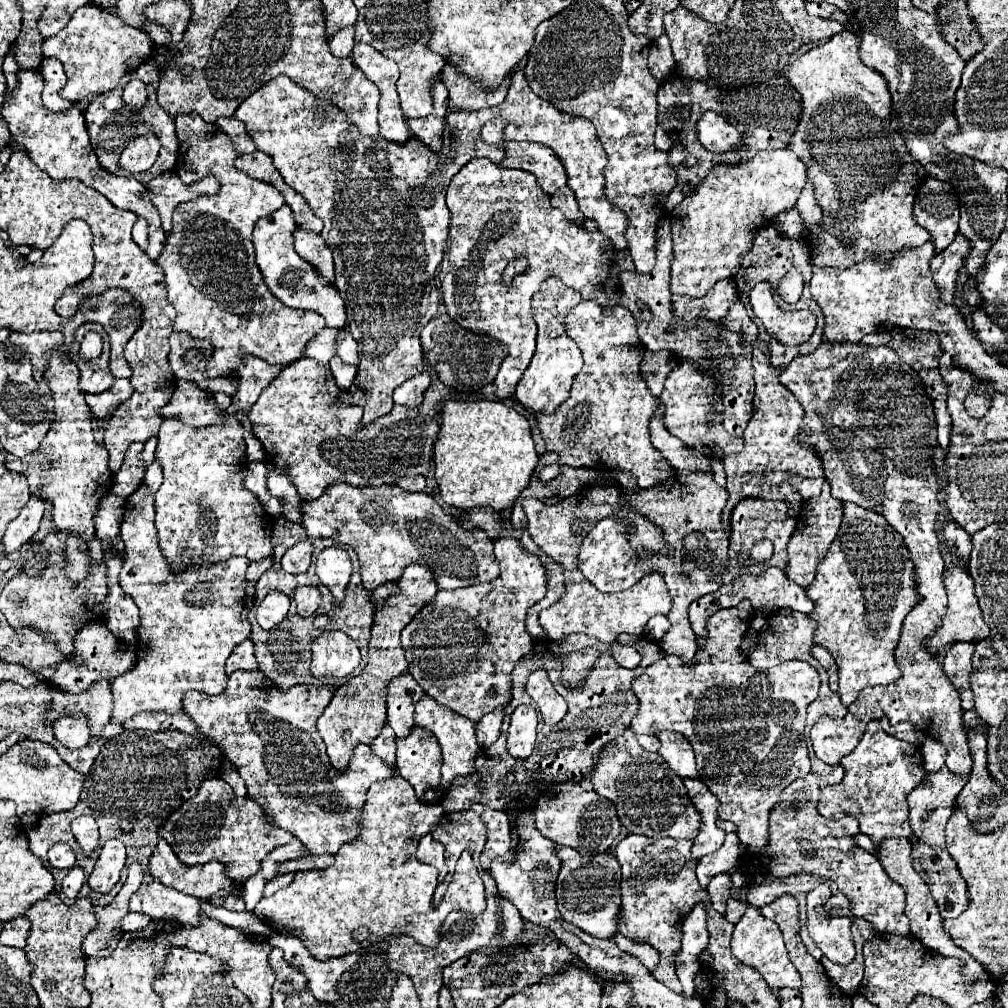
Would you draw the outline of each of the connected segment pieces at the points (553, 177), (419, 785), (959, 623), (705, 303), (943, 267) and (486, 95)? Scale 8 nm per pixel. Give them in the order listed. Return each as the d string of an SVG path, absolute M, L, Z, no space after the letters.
M510 142L504 148L506 158L500 166L532 172L546 194L554 194L558 188L566 186L566 168L556 152L548 146L538 142Z
M412 728L408 738L396 740L396 772L406 778L422 798L426 786L440 786L442 754L434 736Z
M952 564L942 574L944 574L944 588L946 588L948 603L940 628L930 636L930 638L934 638L934 652L936 652L936 656L946 646L950 646L954 642L960 642L960 640L980 642L982 638L986 638L990 634L988 624L982 620L982 612L978 608L978 600L976 600L976 594L974 594L974 582L972 582L972 576L968 574L966 566Z
M722 278L702 298L674 294L672 306L674 306L674 312L682 318L720 320L726 316L728 308L736 302L736 298L738 298L738 292L736 292L734 278Z
M958 232L956 238L954 238L954 242L946 250L938 252L932 258L930 270L932 270L936 286L940 286L940 290L942 290L942 300L944 302L952 302L954 284L956 284L960 266L962 266L964 258L968 258L970 252L972 252L972 244L968 242L968 238L964 238Z
M446 64L442 68L442 82L446 84L446 88L450 92L450 96L448 96L450 108L480 110L480 108L490 108L490 106L504 102L508 86L510 86L510 76L506 76L504 82L496 90L486 90L474 78L466 76L464 72L458 72L456 66Z

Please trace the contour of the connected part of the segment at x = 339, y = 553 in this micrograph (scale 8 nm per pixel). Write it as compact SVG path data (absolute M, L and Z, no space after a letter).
M324 548L316 558L316 574L320 582L334 594L334 604L344 598L344 588L350 582L350 572L352 562L348 552L342 548Z

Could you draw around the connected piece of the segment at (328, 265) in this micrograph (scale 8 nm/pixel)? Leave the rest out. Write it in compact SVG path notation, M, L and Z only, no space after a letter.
M296 230L294 232L294 250L308 260L322 278L326 278L330 284L334 282L334 262L332 262L332 252L322 240L320 234L306 232L306 230Z

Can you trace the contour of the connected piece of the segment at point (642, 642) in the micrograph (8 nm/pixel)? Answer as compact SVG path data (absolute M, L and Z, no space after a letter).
M620 634L616 640L618 640L622 645L632 646L634 650L638 650L638 652L640 652L642 662L640 662L640 666L638 666L638 668L646 668L648 664L652 664L654 660L660 660L660 658L664 656L664 652L662 652L660 644L658 644L658 642L654 642L654 640L648 640L648 638L644 638L644 636Z

